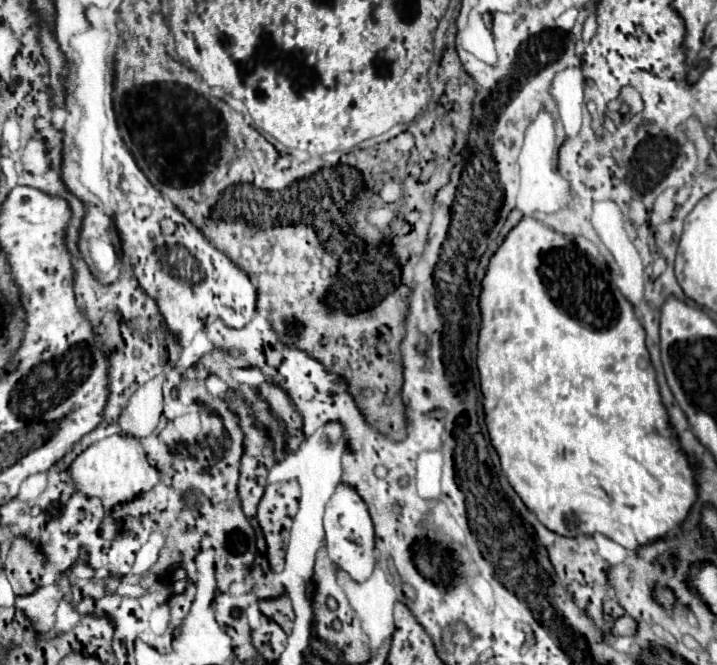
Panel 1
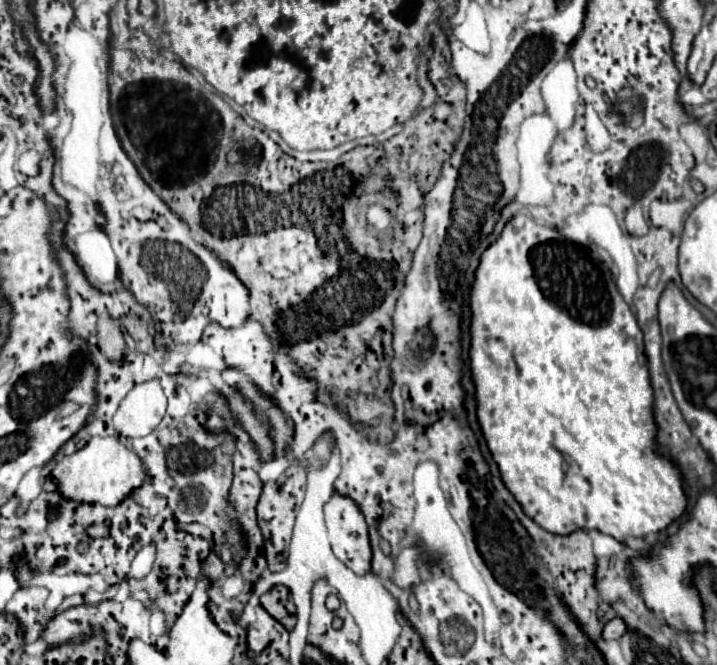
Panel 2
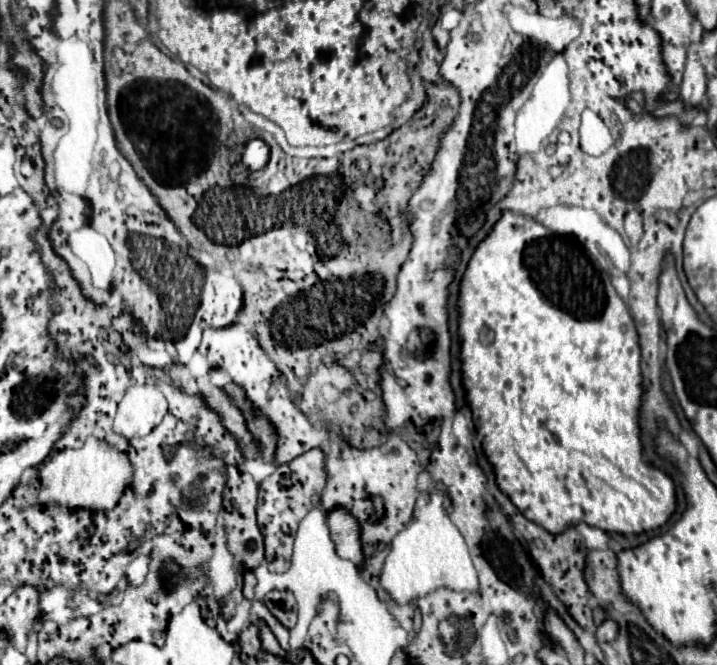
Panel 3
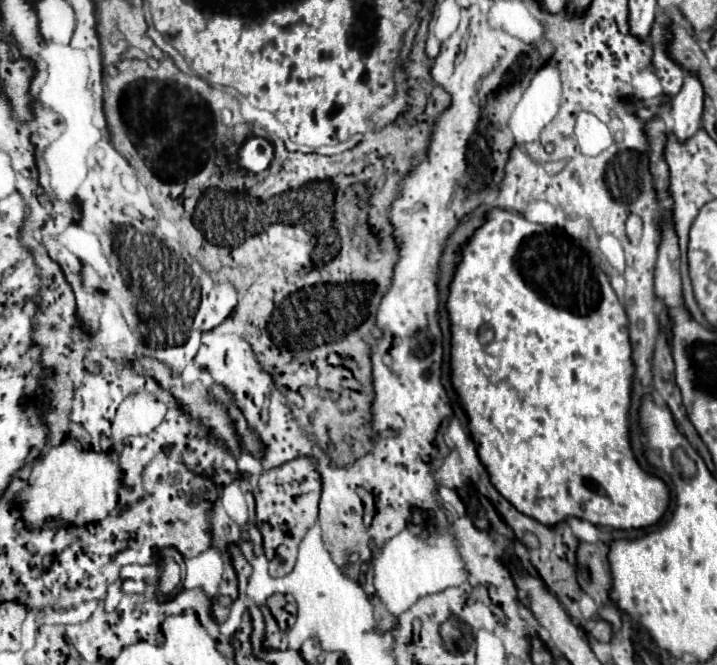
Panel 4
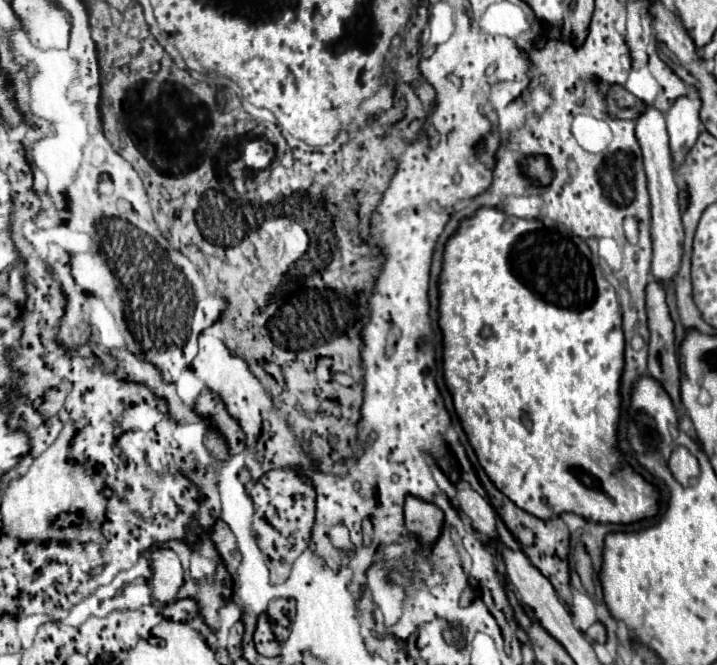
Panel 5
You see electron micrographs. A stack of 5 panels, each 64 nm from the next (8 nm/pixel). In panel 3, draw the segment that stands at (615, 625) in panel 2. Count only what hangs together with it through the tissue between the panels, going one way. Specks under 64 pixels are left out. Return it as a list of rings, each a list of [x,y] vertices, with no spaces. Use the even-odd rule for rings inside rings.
[[[604,620],[596,630],[598,642],[612,642],[616,634],[618,634],[618,624],[614,620]]]

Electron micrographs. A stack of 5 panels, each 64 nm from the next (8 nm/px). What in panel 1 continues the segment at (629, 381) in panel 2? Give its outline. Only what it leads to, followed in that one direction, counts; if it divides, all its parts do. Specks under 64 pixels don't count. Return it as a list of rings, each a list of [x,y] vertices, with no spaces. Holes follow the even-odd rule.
[[[522,216],[522,220],[508,232],[500,248],[492,254],[480,292],[480,340],[476,360],[480,372],[480,388],[484,396],[484,420],[490,442],[500,458],[502,470],[510,486],[522,498],[526,508],[532,510],[548,530],[560,536],[590,536],[600,532],[612,538],[614,542],[622,544],[624,548],[636,550],[638,546],[644,546],[654,538],[664,536],[670,528],[676,528],[680,522],[684,522],[696,500],[694,468],[690,460],[682,454],[680,444],[668,424],[668,414],[660,400],[656,374],[650,364],[650,354],[646,350],[644,336],[646,334],[640,320],[634,314],[634,306],[604,276],[604,272],[600,272],[596,262],[572,240],[540,224],[538,220]]]

